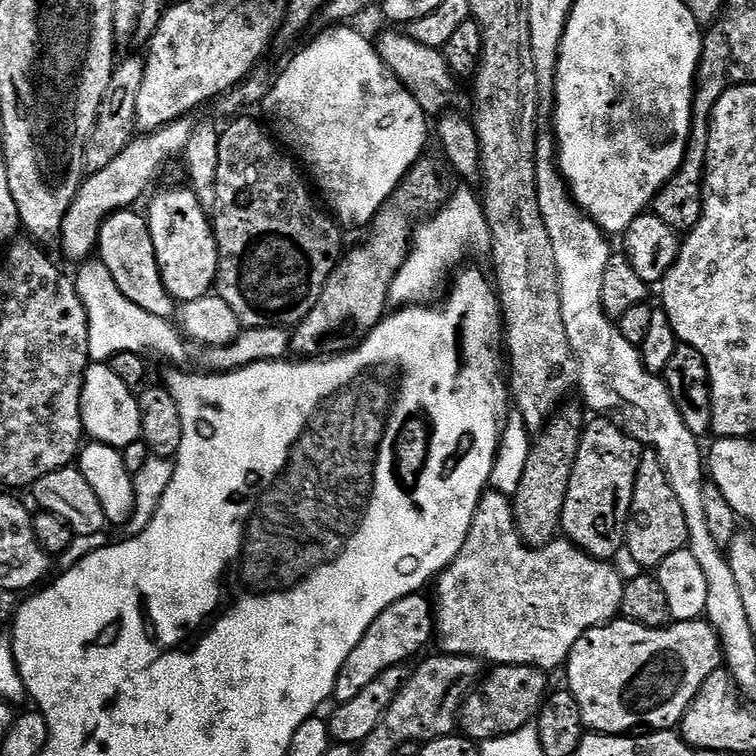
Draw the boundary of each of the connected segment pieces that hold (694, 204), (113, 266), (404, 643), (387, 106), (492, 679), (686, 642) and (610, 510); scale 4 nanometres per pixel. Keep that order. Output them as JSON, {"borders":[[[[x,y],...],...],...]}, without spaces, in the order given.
{"borders":[[[[712,78],[704,82],[702,92],[696,92],[696,101],[692,104],[692,141],[688,143],[688,153],[684,155],[682,166],[664,183],[664,189],[658,193],[652,201],[651,211],[666,226],[670,226],[676,232],[686,234],[702,218],[704,209],[704,163],[706,162],[706,150],[708,149],[708,117],[712,114],[712,108],[722,98],[722,78]]],[[[125,210],[108,218],[100,231],[98,259],[107,266],[110,274],[114,274],[118,290],[122,290],[122,294],[126,294],[126,298],[130,298],[134,306],[142,306],[142,310],[155,316],[168,318],[173,315],[174,301],[162,282],[148,221],[141,213],[139,216],[136,210]]],[[[424,594],[407,596],[398,602],[394,602],[386,610],[382,610],[382,614],[378,614],[378,618],[374,618],[374,622],[370,626],[370,630],[366,630],[366,634],[362,638],[362,642],[358,642],[358,646],[354,646],[354,650],[350,650],[350,658],[346,658],[346,662],[342,666],[342,670],[336,679],[335,699],[339,703],[345,704],[350,702],[350,698],[355,698],[362,689],[370,686],[370,682],[374,682],[374,678],[378,678],[378,674],[382,674],[391,668],[398,668],[407,665],[408,659],[415,652],[420,652],[431,641],[434,636],[434,608]]],[[[352,26],[329,28],[332,28],[329,32],[306,45],[289,62],[284,73],[271,83],[262,109],[268,115],[267,123],[279,143],[299,161],[303,171],[305,168],[312,175],[311,183],[322,200],[324,195],[327,211],[337,221],[340,219],[339,223],[345,229],[363,229],[371,225],[378,210],[403,182],[405,174],[425,155],[428,136],[430,140],[430,120],[401,86],[398,77],[388,69],[386,62],[382,62],[371,39],[368,41]]],[[[502,664],[491,669],[492,673],[485,675],[477,683],[476,687],[469,692],[465,698],[463,706],[460,708],[458,717],[458,728],[469,740],[483,742],[493,740],[506,734],[514,734],[514,730],[522,730],[529,727],[540,715],[540,708],[544,705],[546,697],[549,695],[548,680],[543,671],[539,668],[522,666],[521,664]]],[[[617,618],[586,630],[586,634],[574,642],[566,661],[566,688],[578,702],[582,722],[589,733],[623,736],[633,730],[672,730],[694,702],[698,690],[702,690],[702,682],[721,666],[720,639],[707,619],[681,620],[666,628],[647,628],[633,620]]],[[[592,419],[583,425],[559,527],[563,535],[587,556],[612,562],[618,550],[626,547],[624,531],[628,528],[628,517],[632,515],[634,482],[638,478],[642,445],[615,419]]]]}

